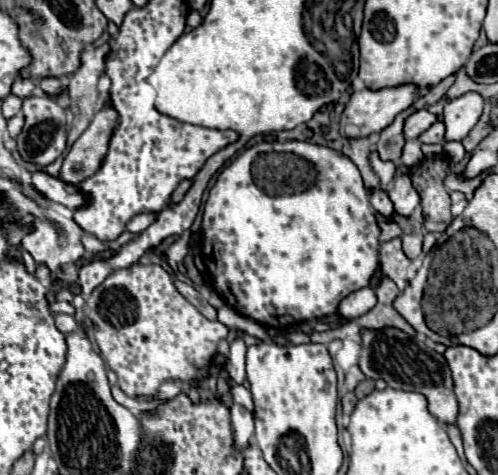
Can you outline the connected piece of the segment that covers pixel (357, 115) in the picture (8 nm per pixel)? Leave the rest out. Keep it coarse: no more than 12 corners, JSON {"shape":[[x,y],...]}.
{"shape":[[419,85],[355,91],[341,131],[383,131],[419,95]]}

